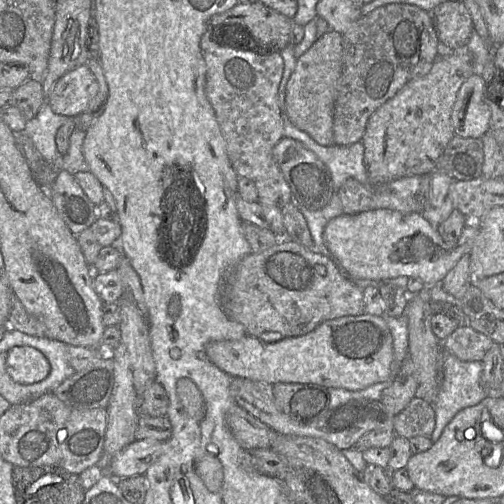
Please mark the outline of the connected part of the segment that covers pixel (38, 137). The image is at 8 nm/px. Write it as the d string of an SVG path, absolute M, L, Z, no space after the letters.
M45 101L37 115L26 122L23 133L33 142L37 151L49 165L63 170L63 156L56 146L56 132L68 121L69 117L56 114Z

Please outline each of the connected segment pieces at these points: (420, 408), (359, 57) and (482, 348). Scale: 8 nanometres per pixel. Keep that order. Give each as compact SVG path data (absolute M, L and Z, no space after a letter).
M415 396L393 419L396 436L410 439L415 436L430 438L435 428L435 411L432 404Z
M390 3L361 16L342 34L342 71L333 109L334 144L349 146L359 142L373 112L392 98L408 82L425 75L442 52L431 12L405 3Z
M459 326L440 344L442 350L462 361L482 361L494 341L470 326Z

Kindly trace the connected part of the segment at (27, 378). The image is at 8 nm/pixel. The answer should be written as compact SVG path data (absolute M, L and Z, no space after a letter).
M15 346L7 351L6 371L19 384L30 385L45 379L51 366L42 352L31 346Z

